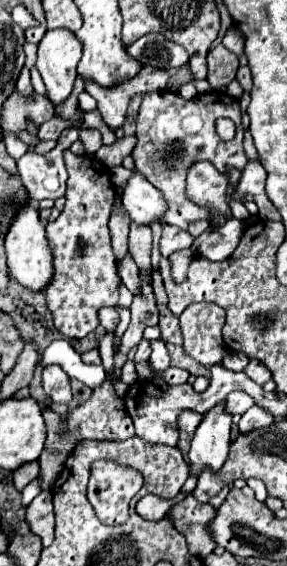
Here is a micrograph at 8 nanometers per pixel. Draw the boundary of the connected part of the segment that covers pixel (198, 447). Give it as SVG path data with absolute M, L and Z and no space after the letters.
M222 402L214 406L210 414L204 416L192 438L192 446L188 452L192 476L198 478L204 468L210 468L214 474L220 472L228 456L230 426L232 426L232 414L222 412Z

